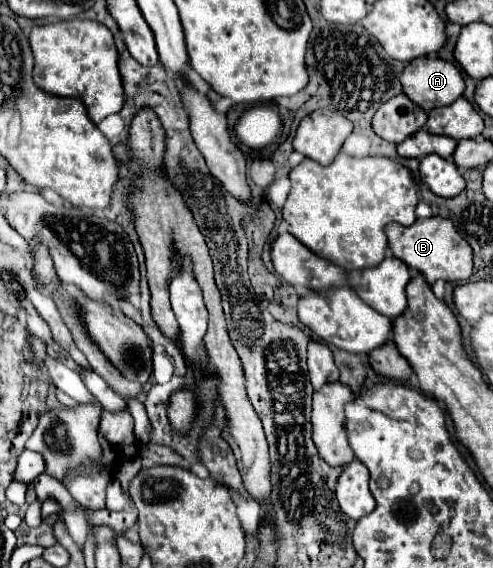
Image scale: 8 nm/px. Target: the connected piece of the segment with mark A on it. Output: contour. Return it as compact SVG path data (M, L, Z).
M437 55L413 59L403 69L401 85L405 95L425 111L451 105L465 91L465 81L459 69Z

